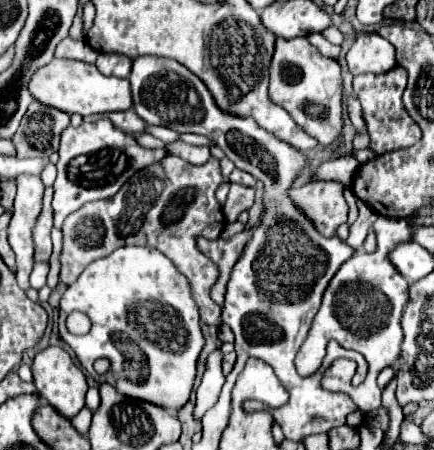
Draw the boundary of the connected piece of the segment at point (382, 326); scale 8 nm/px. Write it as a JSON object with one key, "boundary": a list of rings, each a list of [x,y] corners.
{"boundary":[[[380,216],[374,222],[374,232],[378,240],[378,250],[374,254],[354,254],[338,274],[330,280],[322,306],[312,322],[312,328],[306,336],[306,342],[300,346],[296,354],[296,368],[300,376],[312,374],[312,360],[324,358],[324,348],[330,340],[336,340],[340,346],[360,352],[368,362],[368,374],[364,382],[356,388],[344,390],[360,410],[376,410],[380,408],[380,388],[376,386],[376,376],[382,368],[392,366],[400,354],[402,344],[402,312],[408,302],[408,282],[390,262],[390,252],[404,242],[412,240],[412,228],[404,218],[384,218]]]}

